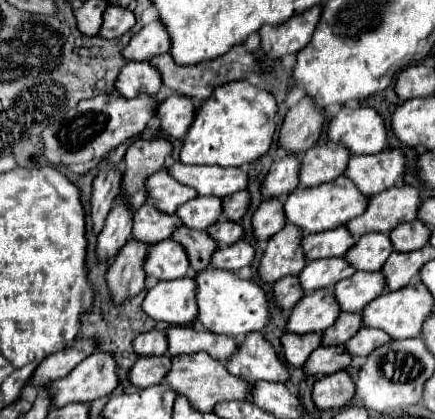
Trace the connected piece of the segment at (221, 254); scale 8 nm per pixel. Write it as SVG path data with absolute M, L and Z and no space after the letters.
M239 240L239 242L229 244L229 246L219 246L213 252L209 266L223 268L223 270L237 270L243 266L249 266L253 260L253 254L255 254L255 250L247 242Z

